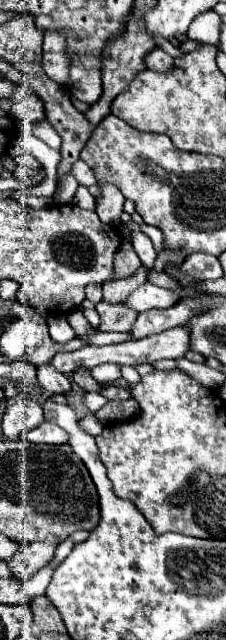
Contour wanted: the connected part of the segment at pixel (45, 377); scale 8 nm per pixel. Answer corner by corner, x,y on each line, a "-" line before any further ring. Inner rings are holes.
50,363
38,365
38,383
48,393
56,393
56,395
68,395
70,389
72,389
68,377
62,375
62,373
58,373

